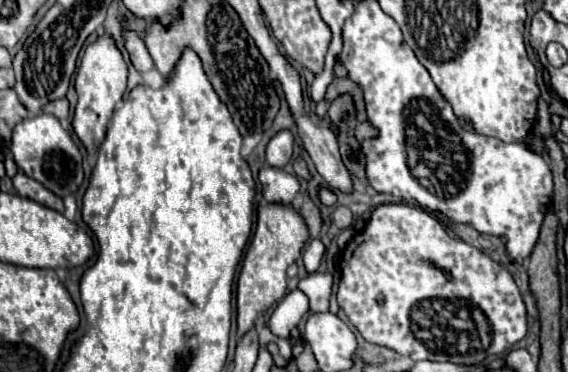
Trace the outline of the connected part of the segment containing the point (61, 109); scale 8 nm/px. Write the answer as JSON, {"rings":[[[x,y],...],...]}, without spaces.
{"rings":[[[67,98],[53,100],[53,102],[49,102],[49,104],[43,106],[43,112],[53,114],[53,116],[57,116],[57,118],[67,118],[67,116],[69,116],[69,102],[67,102]]]}

